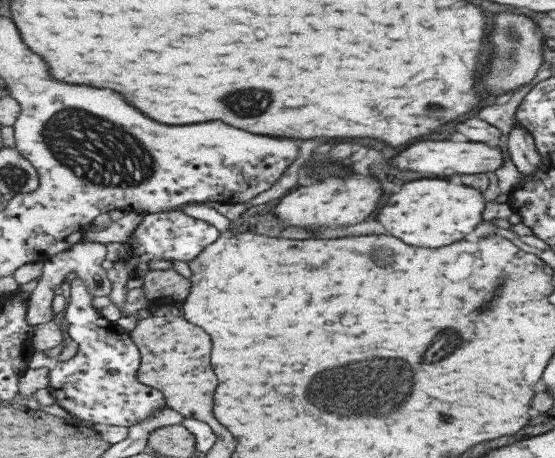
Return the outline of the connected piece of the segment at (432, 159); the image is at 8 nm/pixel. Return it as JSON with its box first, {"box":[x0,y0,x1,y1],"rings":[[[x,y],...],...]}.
{"box":[393,139,503,175],"rings":[[[451,139],[449,141],[421,141],[411,145],[409,149],[401,151],[397,157],[393,157],[393,165],[401,171],[419,171],[419,173],[431,173],[431,175],[455,175],[468,173],[491,173],[503,167],[503,153],[497,145],[488,143],[475,143],[465,139]]]}

